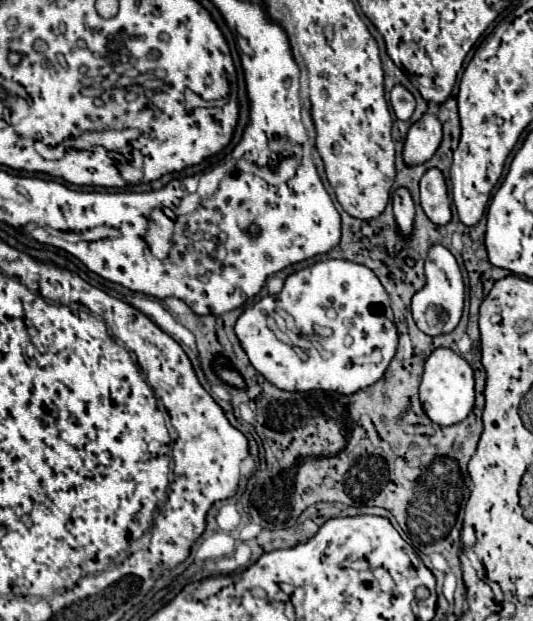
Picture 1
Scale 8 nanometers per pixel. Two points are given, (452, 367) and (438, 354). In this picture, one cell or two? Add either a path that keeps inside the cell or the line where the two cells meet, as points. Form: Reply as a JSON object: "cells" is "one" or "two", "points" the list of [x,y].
{"cells":"one","points":[[445,360]]}

